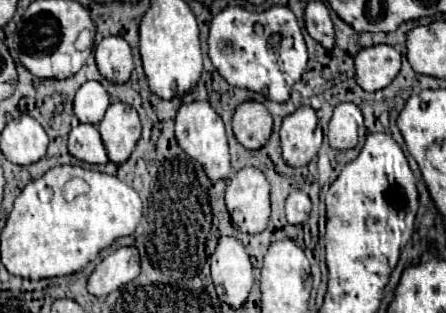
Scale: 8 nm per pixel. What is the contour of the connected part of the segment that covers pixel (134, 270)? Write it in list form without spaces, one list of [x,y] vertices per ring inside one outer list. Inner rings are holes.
[[[120,247],[104,257],[88,279],[88,291],[104,297],[140,275],[140,255],[136,247]]]

